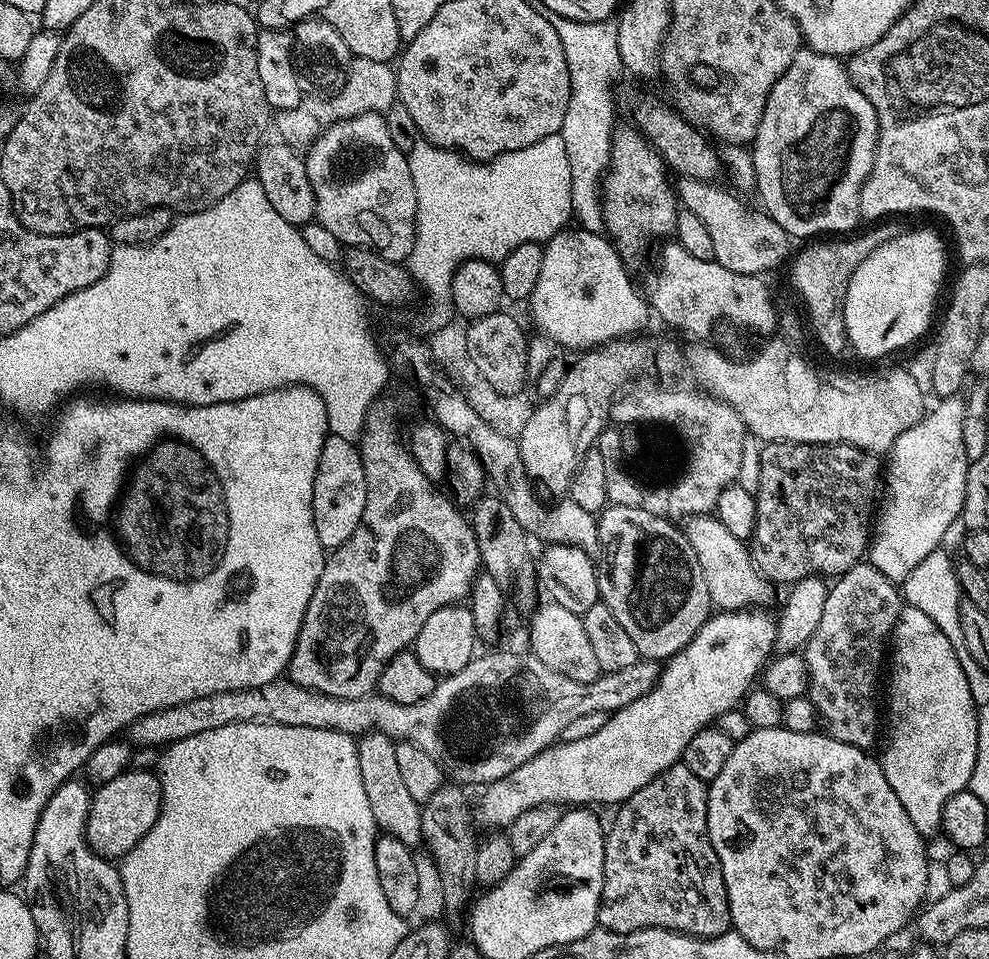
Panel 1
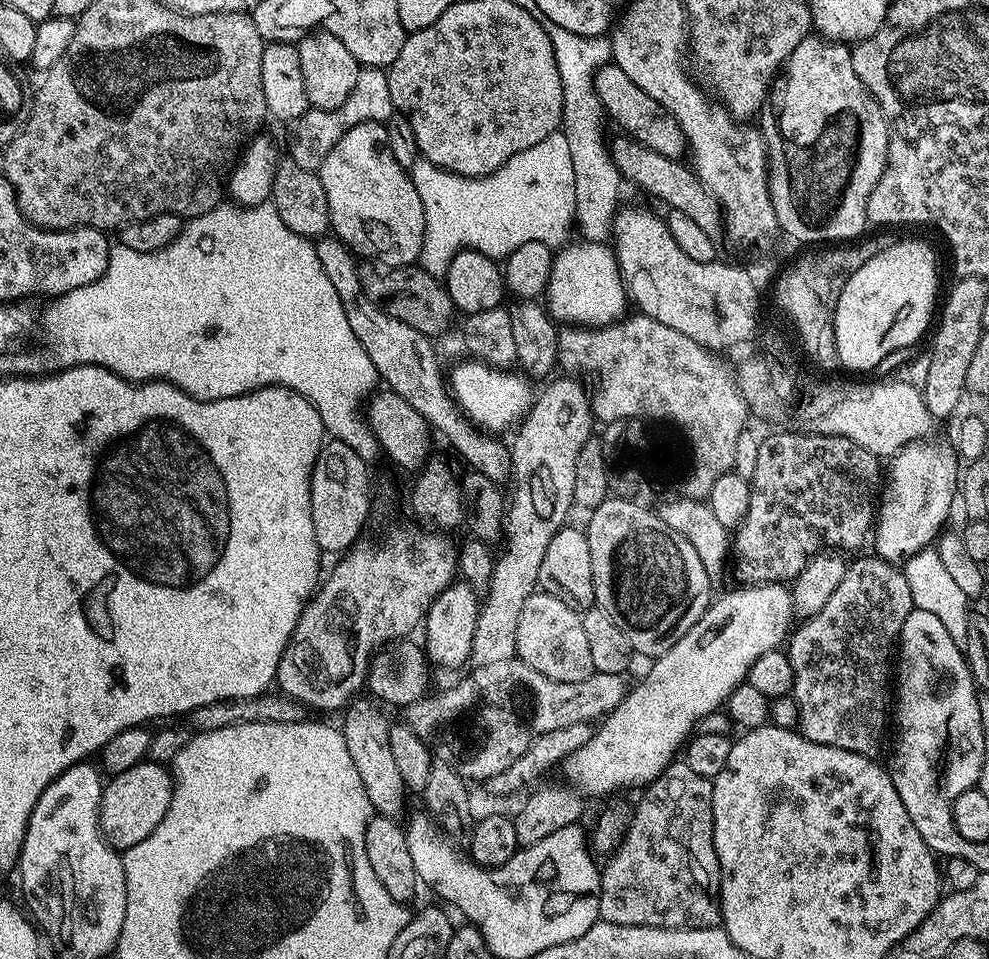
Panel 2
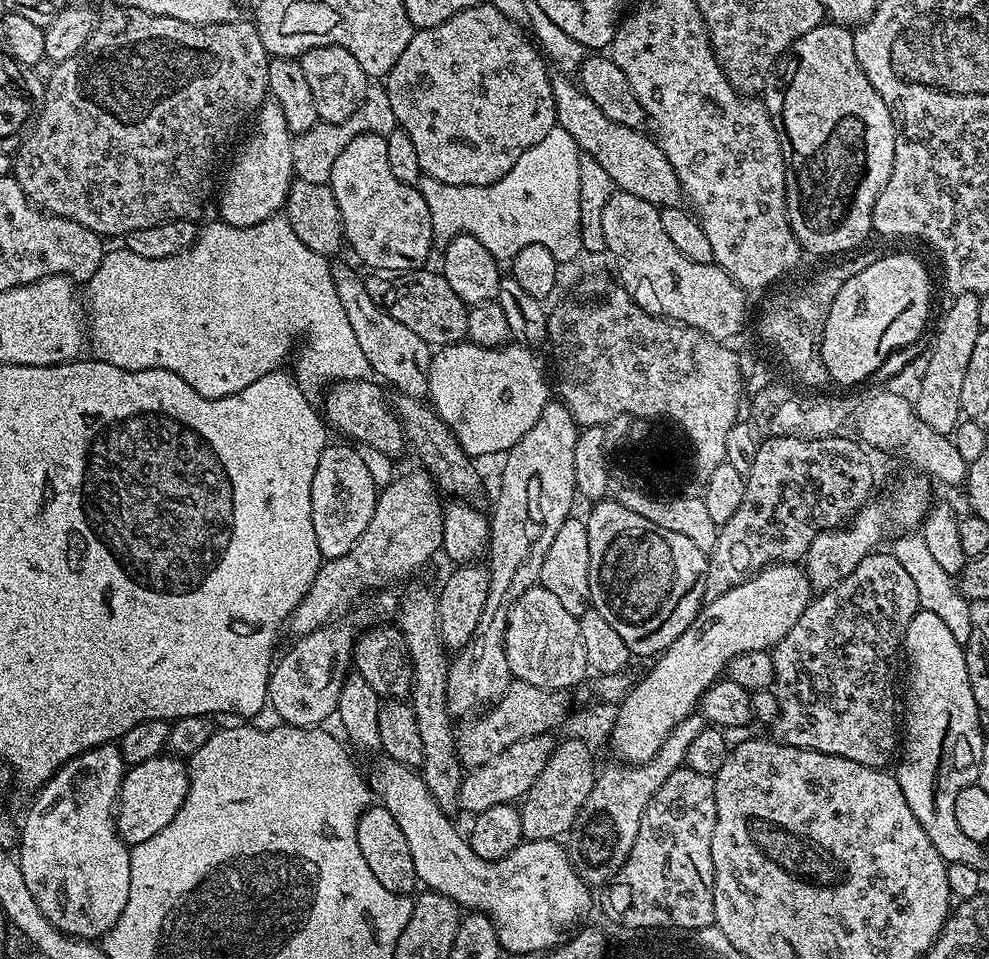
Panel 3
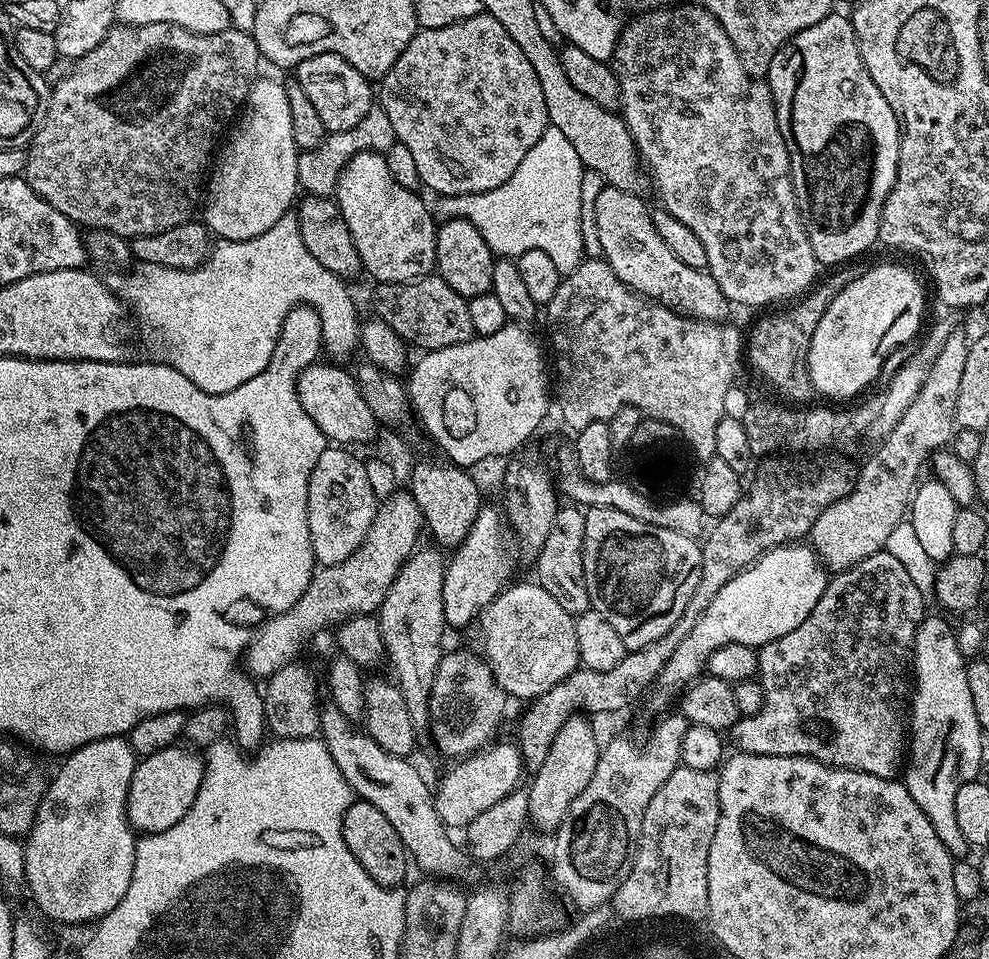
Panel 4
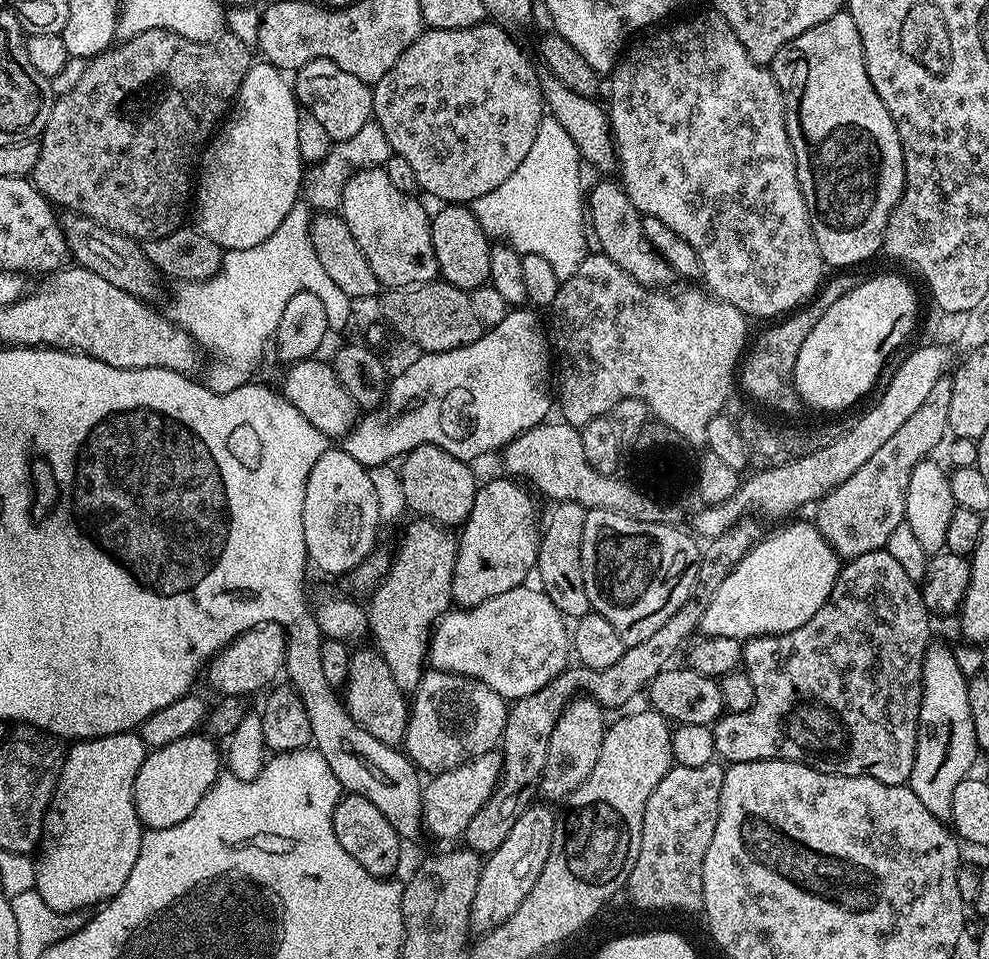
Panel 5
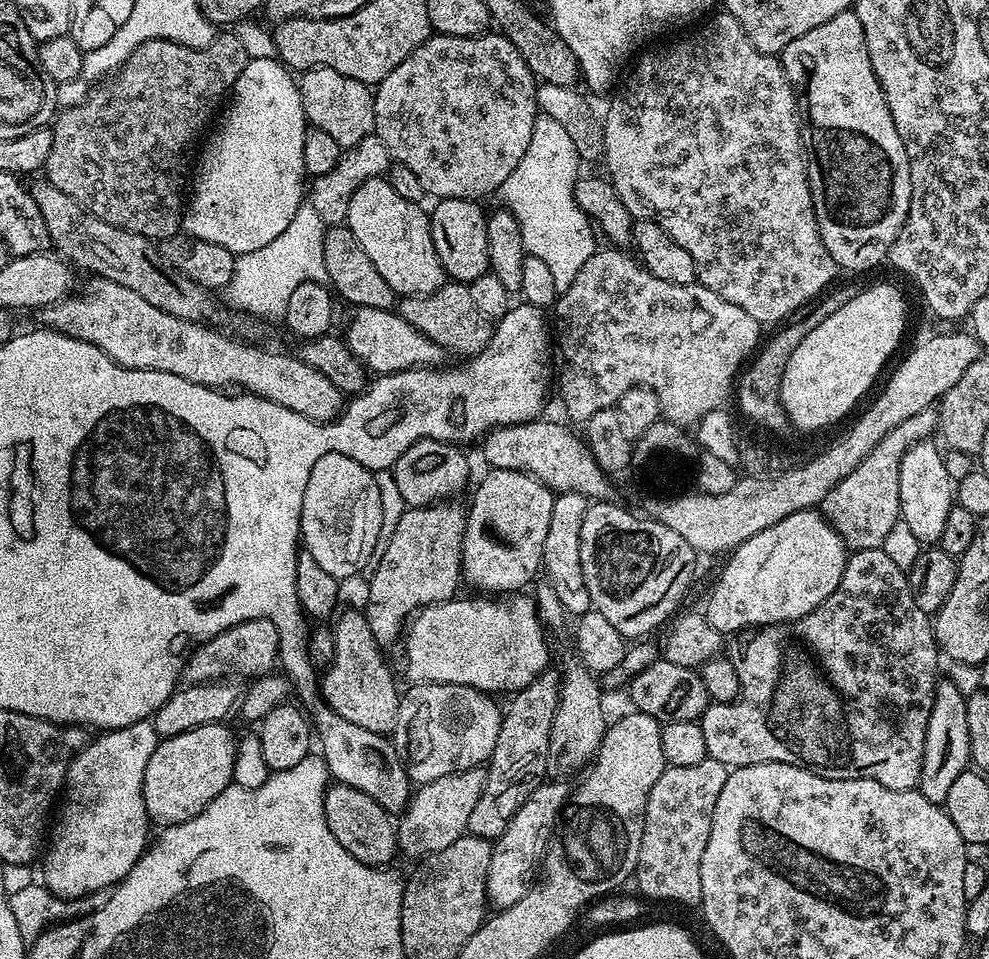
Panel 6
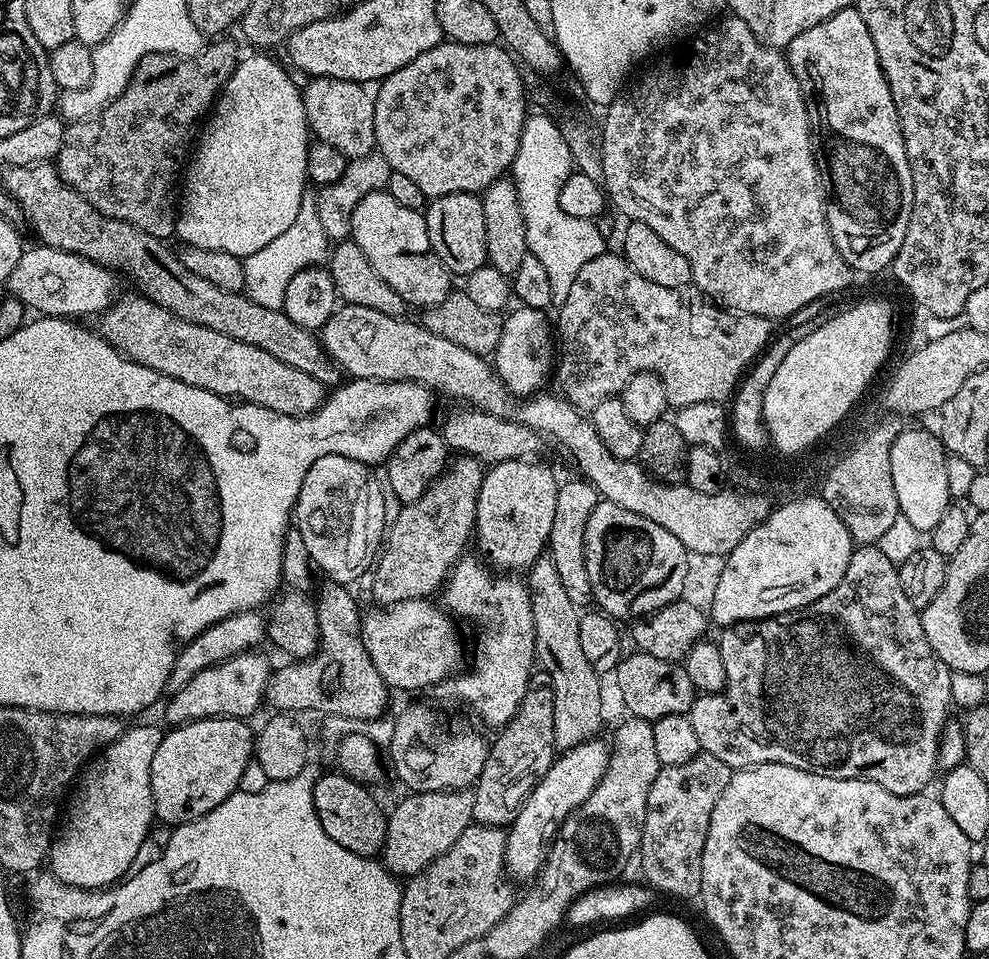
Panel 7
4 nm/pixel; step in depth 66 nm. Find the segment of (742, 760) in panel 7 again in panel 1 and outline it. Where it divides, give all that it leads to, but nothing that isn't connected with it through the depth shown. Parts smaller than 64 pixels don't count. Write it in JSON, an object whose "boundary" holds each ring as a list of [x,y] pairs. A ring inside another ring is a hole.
{"boundary":[[[861,562],[855,564],[851,570],[844,573],[829,587],[828,597],[826,598],[826,606],[822,606],[822,622],[818,622],[818,630],[814,630],[814,634],[810,634],[810,638],[804,644],[802,655],[806,666],[808,667],[808,691],[806,693],[809,700],[816,707],[816,715],[821,721],[824,720],[829,724],[830,735],[838,738],[847,744],[853,744],[859,748],[868,750],[873,746],[872,743],[876,740],[876,727],[879,726],[880,720],[882,724],[882,712],[876,709],[876,687],[880,684],[880,667],[885,667],[886,664],[886,648],[884,652],[884,643],[889,643],[890,637],[895,633],[896,623],[900,620],[900,610],[902,607],[902,592],[898,587],[897,581],[886,578],[886,574],[882,574],[882,570],[878,570],[871,562]]]}

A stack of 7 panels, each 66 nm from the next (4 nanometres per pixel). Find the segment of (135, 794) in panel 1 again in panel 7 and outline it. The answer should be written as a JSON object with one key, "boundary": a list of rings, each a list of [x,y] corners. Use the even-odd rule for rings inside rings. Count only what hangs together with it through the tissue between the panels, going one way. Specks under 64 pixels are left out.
{"boundary":[[[219,716],[195,720],[164,732],[154,762],[150,762],[150,790],[155,819],[167,826],[189,824],[214,810],[237,791],[242,770],[254,760],[254,728],[247,719]]]}

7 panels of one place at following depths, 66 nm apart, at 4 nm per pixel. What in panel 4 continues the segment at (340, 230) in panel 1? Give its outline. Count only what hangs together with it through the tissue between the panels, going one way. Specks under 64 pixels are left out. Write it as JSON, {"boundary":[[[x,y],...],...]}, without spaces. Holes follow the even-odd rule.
{"boundary":[[[359,152],[346,162],[334,199],[350,226],[363,271],[382,284],[397,284],[433,275],[436,266],[437,217],[424,205],[419,191],[398,186],[390,178],[383,152]]]}

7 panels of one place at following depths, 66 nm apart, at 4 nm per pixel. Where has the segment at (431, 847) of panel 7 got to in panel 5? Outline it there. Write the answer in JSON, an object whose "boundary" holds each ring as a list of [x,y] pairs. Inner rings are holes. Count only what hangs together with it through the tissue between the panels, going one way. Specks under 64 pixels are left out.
{"boundary":[[[499,751],[478,754],[478,758],[470,758],[462,766],[454,766],[445,772],[435,773],[430,782],[423,785],[421,798],[423,827],[432,831],[440,840],[452,840],[463,837],[466,826],[470,826],[470,818],[478,814],[478,810],[492,796],[496,783],[500,781],[500,772],[504,761]]]}

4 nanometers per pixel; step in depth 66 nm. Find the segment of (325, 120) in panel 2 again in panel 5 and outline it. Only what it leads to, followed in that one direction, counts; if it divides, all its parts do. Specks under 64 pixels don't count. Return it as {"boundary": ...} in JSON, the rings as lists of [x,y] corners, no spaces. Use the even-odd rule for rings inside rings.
{"boundary":[[[369,122],[366,126],[362,126],[362,130],[358,130],[358,134],[354,134],[354,138],[335,141],[330,154],[326,154],[326,158],[322,158],[305,171],[302,181],[303,203],[316,212],[336,212],[344,197],[346,184],[350,182],[352,175],[363,168],[379,168],[387,165],[393,154],[382,126]]]}

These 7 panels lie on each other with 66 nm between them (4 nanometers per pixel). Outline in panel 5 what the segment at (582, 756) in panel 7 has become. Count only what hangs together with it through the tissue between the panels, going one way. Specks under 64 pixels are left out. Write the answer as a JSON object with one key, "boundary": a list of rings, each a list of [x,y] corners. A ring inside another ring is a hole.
{"boundary":[[[533,802],[514,822],[506,842],[498,846],[483,861],[478,878],[478,890],[474,890],[474,906],[470,908],[470,929],[473,933],[483,934],[494,930],[506,918],[522,906],[526,894],[534,890],[534,882],[538,882],[538,874],[542,874],[542,866],[546,866],[546,858],[552,845],[552,830],[558,823],[558,816],[551,812],[544,802]]]}

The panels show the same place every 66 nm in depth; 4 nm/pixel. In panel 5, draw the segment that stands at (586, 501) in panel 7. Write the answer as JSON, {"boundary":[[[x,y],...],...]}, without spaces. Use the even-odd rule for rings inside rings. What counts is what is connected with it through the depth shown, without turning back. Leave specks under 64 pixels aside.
{"boundary":[[[557,500],[542,520],[540,549],[534,569],[540,575],[539,587],[549,596],[565,618],[579,618],[590,611],[592,603],[586,598],[586,582],[582,578],[582,530],[586,527],[586,509],[578,502]]]}

